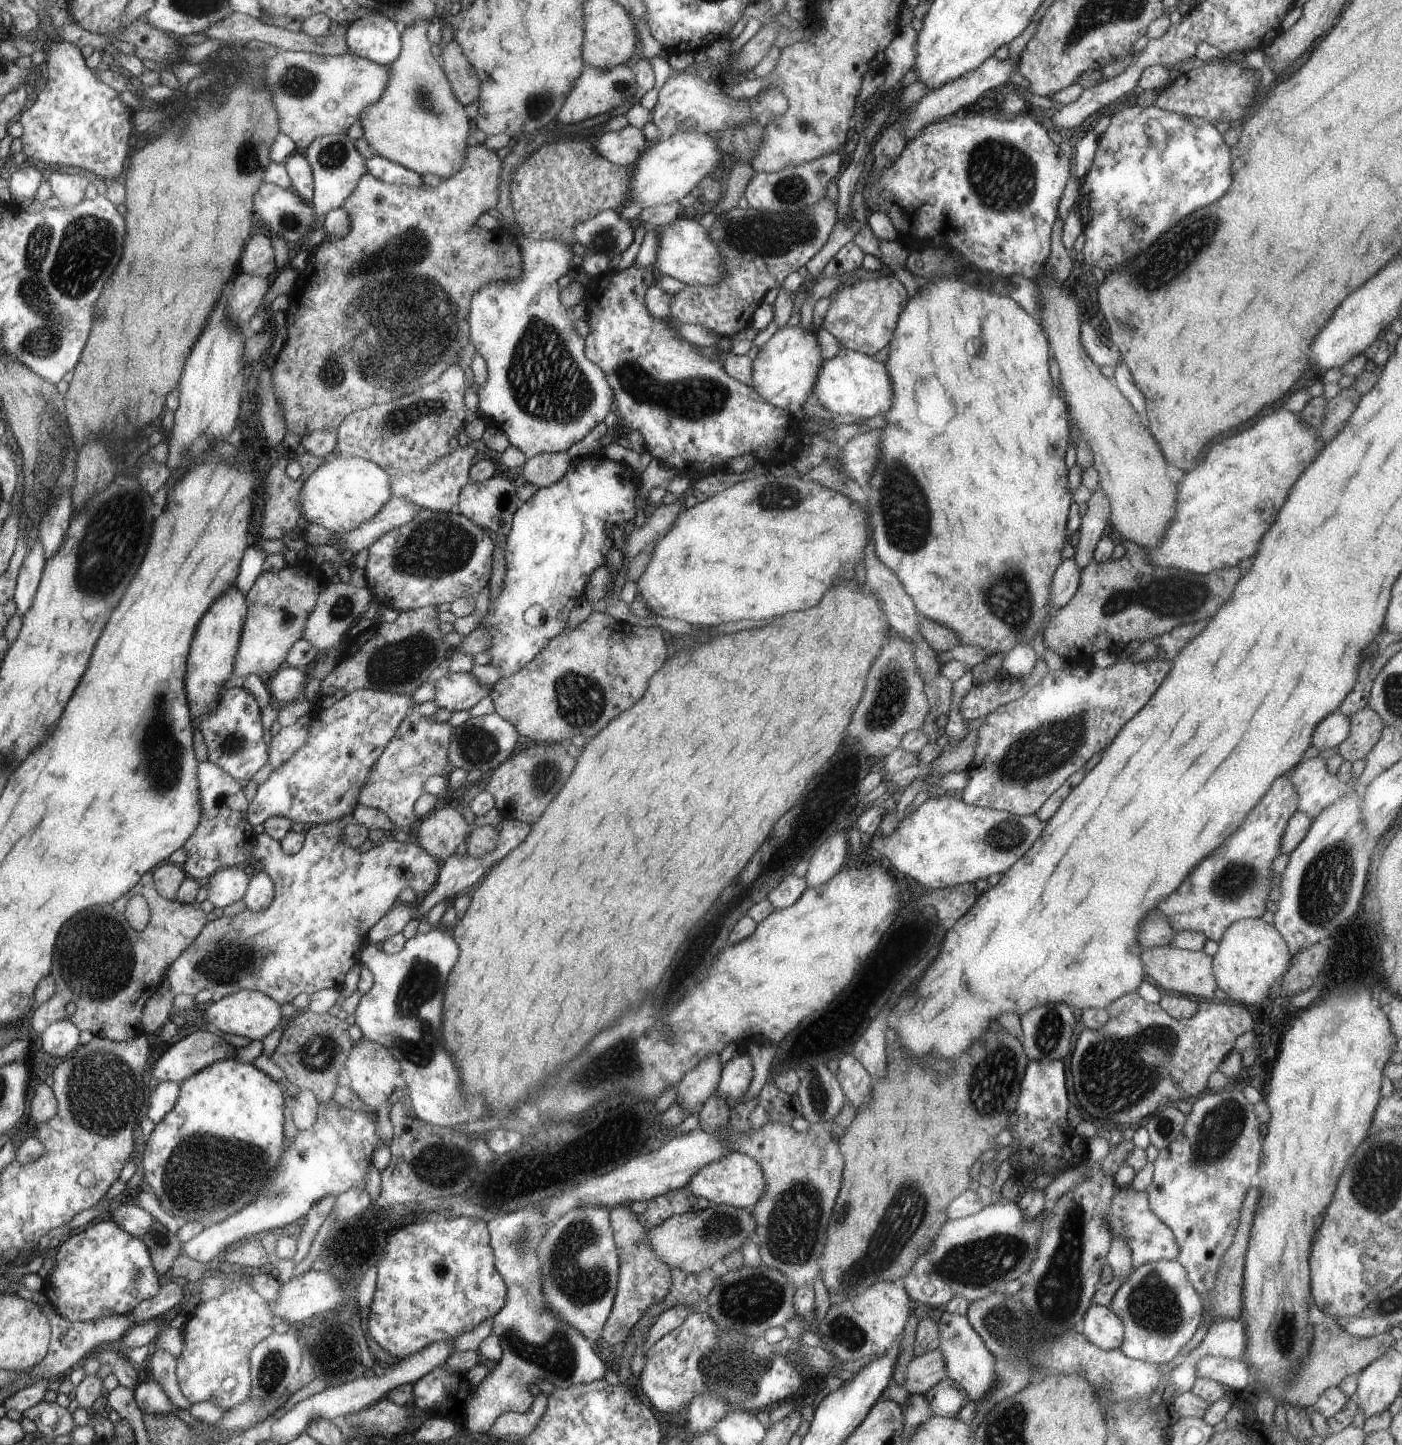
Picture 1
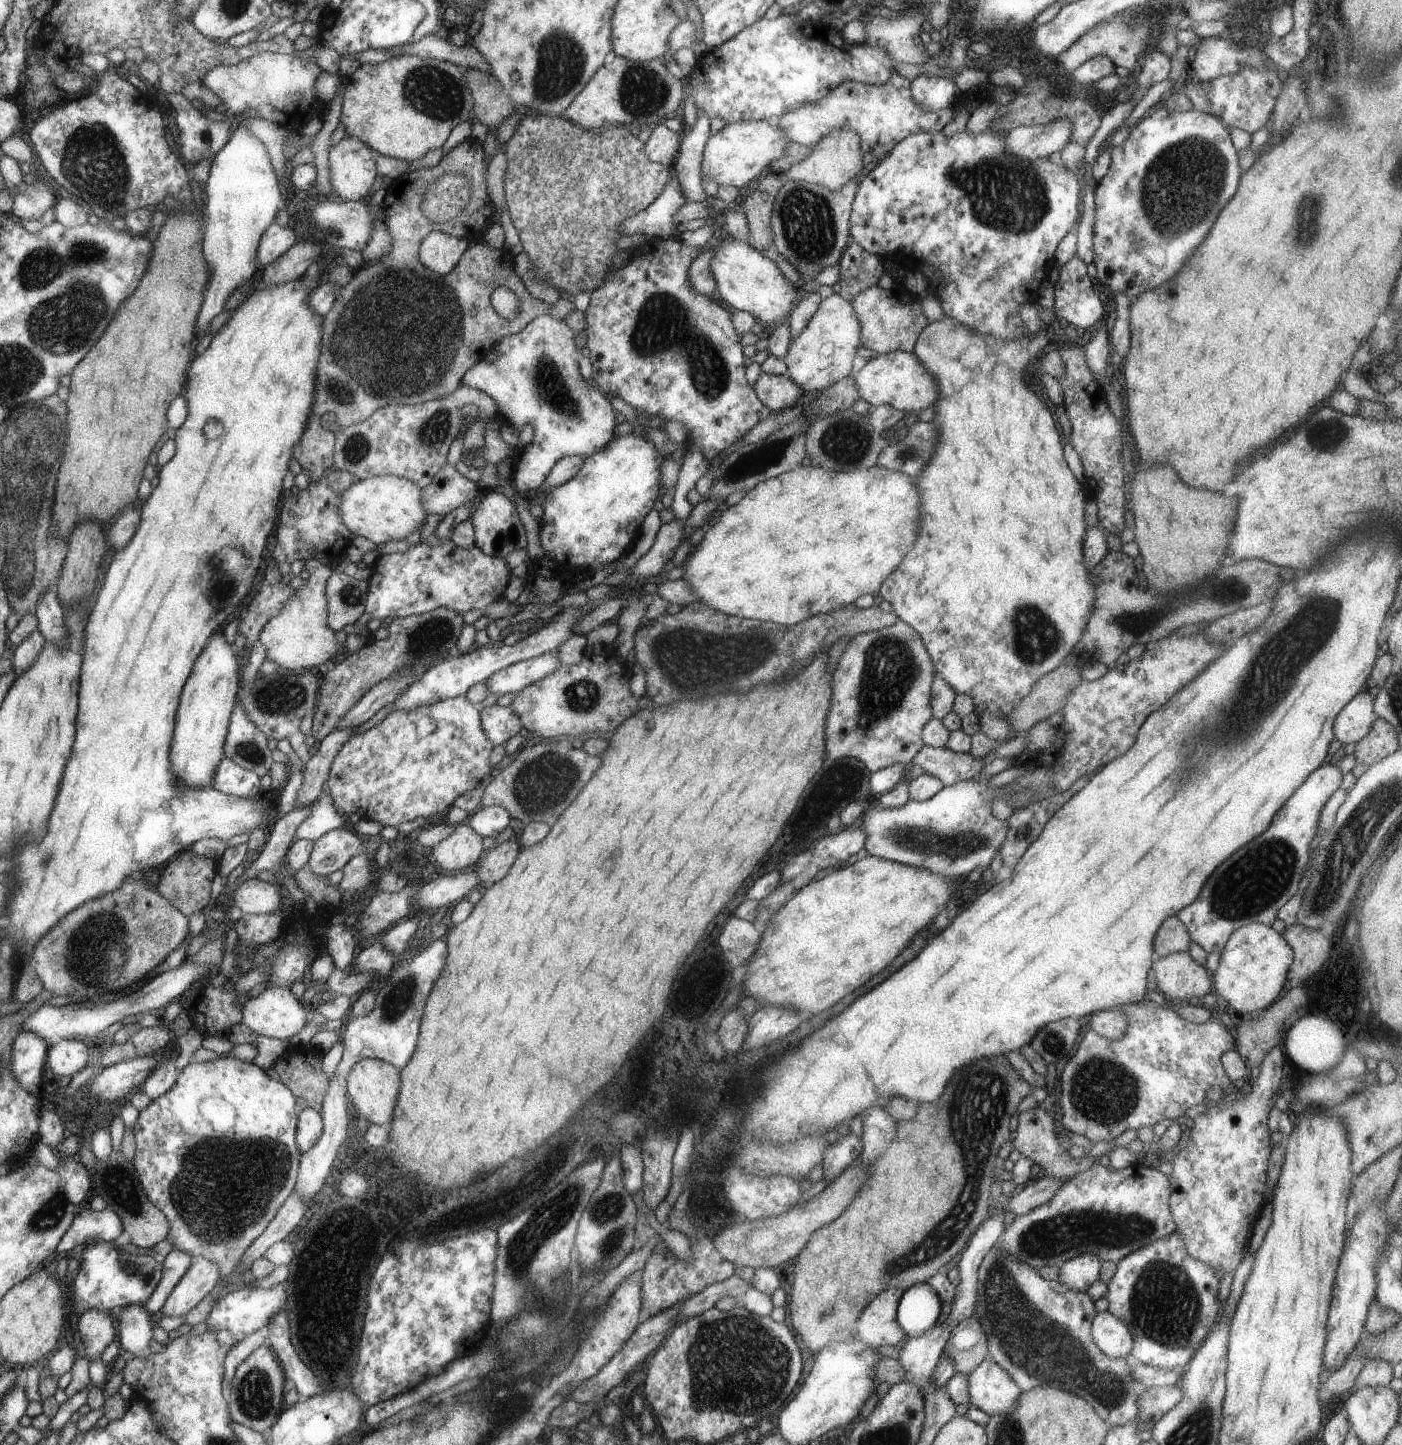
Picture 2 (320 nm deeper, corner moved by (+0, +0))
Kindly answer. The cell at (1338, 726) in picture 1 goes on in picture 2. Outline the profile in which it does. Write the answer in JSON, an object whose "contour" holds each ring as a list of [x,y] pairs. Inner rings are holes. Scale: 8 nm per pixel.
{"contour":[[[1363,690],[1336,716],[1333,732],[1343,745],[1358,743],[1368,735],[1378,719],[1374,713],[1374,700],[1375,696]]]}

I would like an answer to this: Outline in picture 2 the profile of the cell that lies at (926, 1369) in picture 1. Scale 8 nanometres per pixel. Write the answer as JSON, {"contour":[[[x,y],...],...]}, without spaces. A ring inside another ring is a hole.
{"contour":[[[974,1317],[960,1322],[953,1328],[953,1333],[944,1348],[954,1360],[954,1370],[960,1374],[970,1374],[978,1364],[988,1358],[986,1332],[982,1324]]]}

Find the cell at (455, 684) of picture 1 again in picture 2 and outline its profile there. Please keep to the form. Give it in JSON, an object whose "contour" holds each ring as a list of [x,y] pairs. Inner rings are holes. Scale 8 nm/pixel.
{"contour":[[[556,651],[518,662],[498,670],[486,680],[488,693],[497,694],[499,697],[509,693],[518,694],[520,690],[525,690],[526,686],[550,677],[561,664]]]}

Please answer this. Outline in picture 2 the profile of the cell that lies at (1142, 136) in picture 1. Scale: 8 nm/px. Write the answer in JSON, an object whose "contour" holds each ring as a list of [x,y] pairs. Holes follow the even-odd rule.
{"contour":[[[1160,105],[1156,112],[1150,114],[1147,118],[1142,118],[1137,124],[1130,129],[1130,136],[1122,145],[1114,145],[1110,151],[1110,168],[1104,178],[1100,178],[1095,185],[1094,199],[1096,202],[1096,223],[1094,224],[1094,266],[1098,269],[1098,275],[1095,280],[1097,286],[1108,286],[1112,292],[1122,292],[1128,298],[1136,298],[1146,290],[1153,290],[1172,280],[1178,270],[1186,264],[1186,258],[1194,254],[1194,250],[1202,244],[1202,238],[1210,232],[1214,218],[1218,218],[1222,206],[1236,194],[1240,183],[1240,164],[1238,150],[1232,143],[1229,134],[1229,128],[1214,115],[1198,112],[1198,110],[1188,110],[1187,112],[1168,110]]]}

